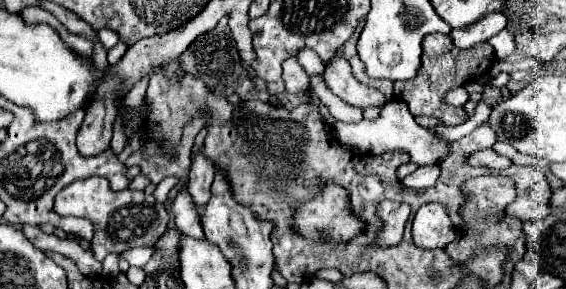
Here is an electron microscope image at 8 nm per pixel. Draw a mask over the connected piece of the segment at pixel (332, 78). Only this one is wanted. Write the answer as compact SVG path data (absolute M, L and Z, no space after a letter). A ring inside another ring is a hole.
M337 54L335 58L331 58L331 62L325 62L323 76L333 94L337 94L351 106L367 108L367 106L383 106L387 102L377 88L369 88L353 76L351 64L343 54Z

